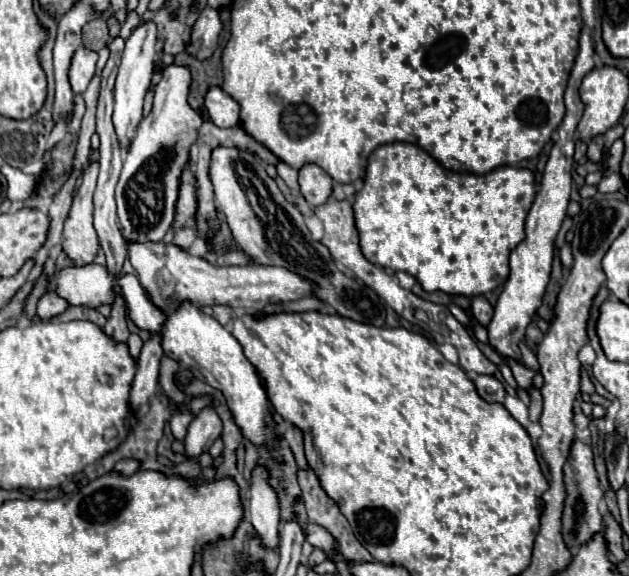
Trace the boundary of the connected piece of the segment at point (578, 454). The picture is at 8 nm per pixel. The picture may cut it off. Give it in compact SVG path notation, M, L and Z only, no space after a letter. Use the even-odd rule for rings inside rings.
M576 437L562 471L564 471L564 485L566 485L566 495L568 495L564 501L564 511L562 511L562 539L566 547L570 549L570 553L576 555L578 549L586 545L602 529L602 515L598 509L598 503L602 499L602 489L598 483L598 473L594 469L592 447L582 443Z

